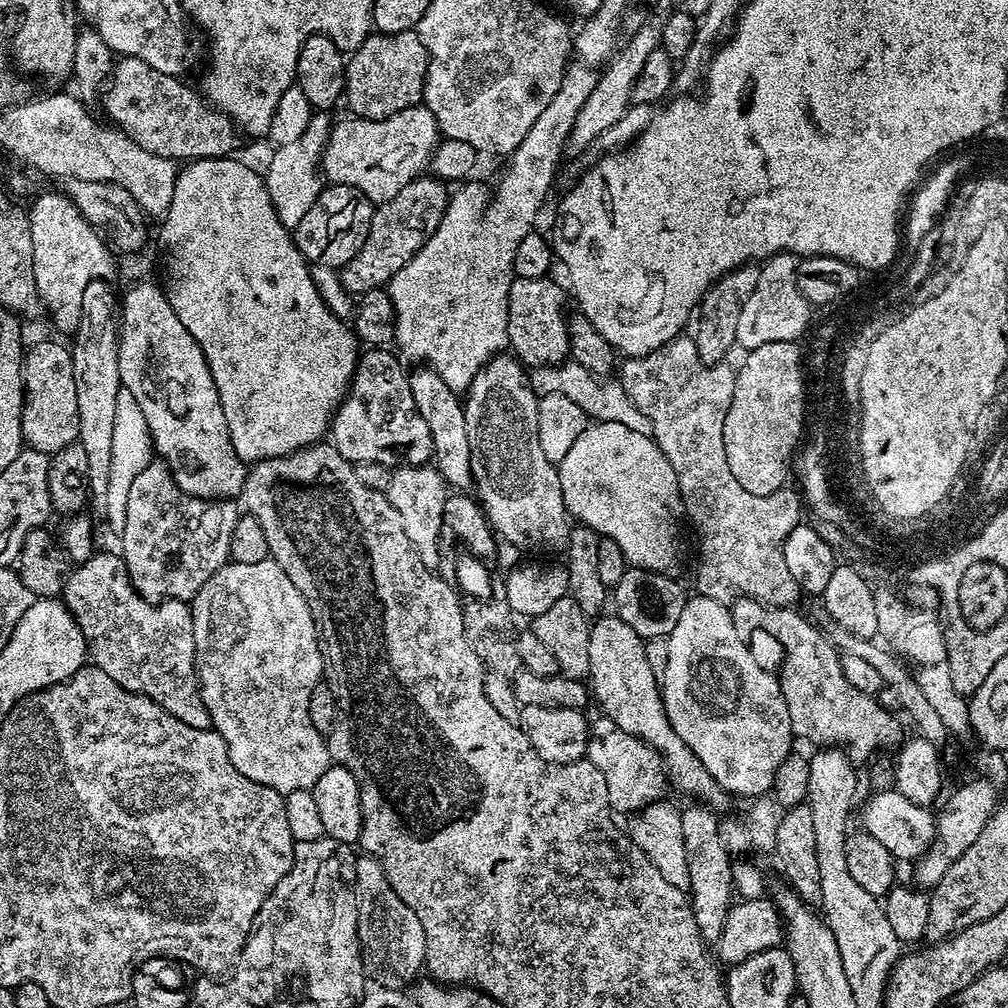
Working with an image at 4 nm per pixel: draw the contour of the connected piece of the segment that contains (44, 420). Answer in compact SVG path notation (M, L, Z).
M40 340L22 356L24 409L22 434L27 447L53 453L78 440L78 390L74 390L74 362L67 343Z

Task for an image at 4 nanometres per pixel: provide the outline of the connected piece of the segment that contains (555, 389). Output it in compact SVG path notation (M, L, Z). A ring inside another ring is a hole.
M573 360L564 361L563 364L533 369L529 373L529 384L536 392L537 397L558 393L570 398L595 421L621 422L622 425L630 426L632 430L639 432L645 431L645 428L649 425L645 415L634 406L629 395L626 394L625 388L618 380L602 379Z

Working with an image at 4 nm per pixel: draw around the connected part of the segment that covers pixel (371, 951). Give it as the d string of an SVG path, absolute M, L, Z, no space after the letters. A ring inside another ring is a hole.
M364 854L357 857L355 882L358 938L365 975L375 984L405 989L425 967L426 936L422 922L418 914L394 893L384 868L372 856Z

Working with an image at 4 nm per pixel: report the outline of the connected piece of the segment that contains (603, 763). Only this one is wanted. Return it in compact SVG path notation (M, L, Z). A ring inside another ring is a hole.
M607 718L593 719L590 724L587 759L592 761L606 778L606 794L613 813L635 814L650 803L663 801L666 794L666 773L664 762L646 741L634 734L626 734Z

